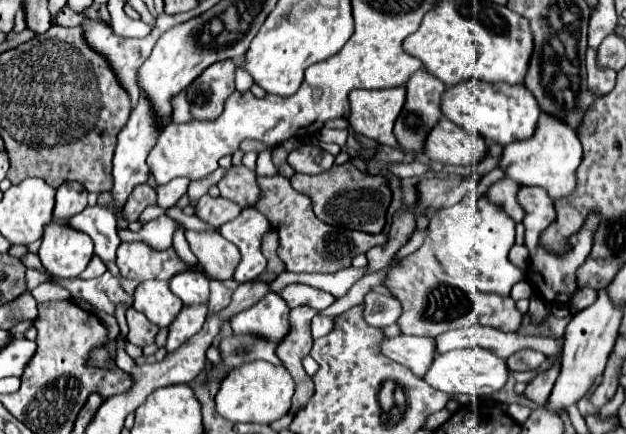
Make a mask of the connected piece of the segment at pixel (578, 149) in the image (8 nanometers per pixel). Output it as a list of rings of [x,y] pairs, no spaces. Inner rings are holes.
[[[542,114],[538,122],[538,130],[530,142],[514,142],[514,146],[504,146],[504,154],[498,162],[498,168],[504,170],[506,178],[522,184],[522,186],[540,186],[548,192],[548,196],[556,202],[568,198],[576,190],[576,170],[582,162],[582,144],[578,136],[562,122],[554,122],[554,118],[546,118]]]

